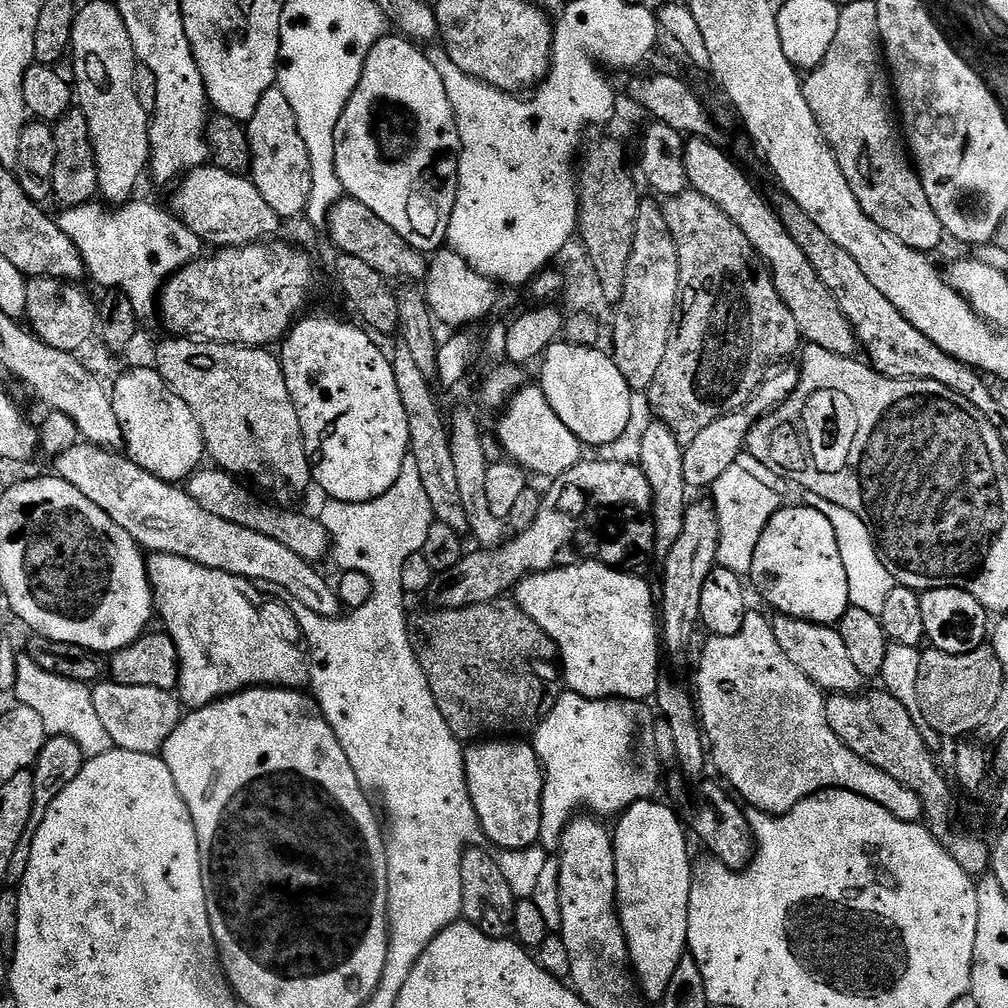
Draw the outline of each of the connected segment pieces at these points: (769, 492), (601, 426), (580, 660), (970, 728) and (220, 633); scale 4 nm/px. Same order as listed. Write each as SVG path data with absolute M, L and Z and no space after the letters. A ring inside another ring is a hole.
M737 462L717 478L710 488L710 499L718 514L718 558L717 565L733 571L741 578L747 577L754 566L754 552L758 550L758 538L776 512L782 507L780 496L760 476L755 476L743 463Z
M557 342L546 349L538 367L538 385L545 392L545 398L582 445L599 446L621 437L630 419L633 390L607 351Z
M573 562L549 572L525 576L514 589L514 603L522 609L550 639L556 643L565 687L588 700L619 699L626 702L653 699L657 695L660 675L662 638L658 625L658 608L648 580L630 576L604 564Z
M991 646L970 654L946 654L929 647L921 651L918 674L914 678L919 719L940 736L976 734L997 704L1005 679L1006 669Z
M151 553L147 557L148 580L152 583L154 608L163 629L178 646L180 683L178 699L185 709L205 708L225 696L243 692L245 688L271 686L304 690L310 684L310 660L305 649L291 644L266 617L260 613L262 592L253 581L210 570L198 562L178 558L174 554Z

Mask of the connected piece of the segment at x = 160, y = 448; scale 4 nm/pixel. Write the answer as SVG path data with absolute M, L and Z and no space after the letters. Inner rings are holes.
M155 367L130 369L125 376L117 378L116 385L111 385L110 391L114 414L118 414L122 426L127 455L138 466L142 466L142 470L154 474L159 480L184 482L201 467L200 459L203 461L206 453L198 418L194 418L194 410L190 410L190 406L186 406L186 402L172 392L171 386L160 377Z

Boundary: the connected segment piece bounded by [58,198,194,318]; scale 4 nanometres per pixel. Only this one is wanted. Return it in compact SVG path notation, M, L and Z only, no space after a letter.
M139 198L119 205L115 210L109 210L103 203L100 203L101 205L98 203L100 202L91 202L78 205L76 208L65 207L60 212L61 216L58 216L62 234L66 234L66 238L70 238L70 242L74 242L74 246L78 246L78 252L82 254L84 267L90 280L92 276L94 283L101 284L101 289L115 290L126 294L126 298L130 298L130 302L134 306L137 317L144 318L151 312L153 315L158 304L160 290L164 287L164 281L193 259L194 237L192 231L185 224L178 223L171 211L163 212L158 205L147 204L146 201L139 200Z

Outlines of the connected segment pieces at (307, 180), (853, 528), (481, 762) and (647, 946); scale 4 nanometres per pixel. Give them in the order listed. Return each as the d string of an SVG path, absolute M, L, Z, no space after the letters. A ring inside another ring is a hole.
M273 86L270 90L266 90L266 94L262 94L262 102L258 102L258 110L254 110L254 118L247 121L246 131L248 146L251 149L250 179L255 184L258 194L266 198L270 210L277 212L281 218L303 217L308 210L310 186L312 185L310 154L306 154L306 142L302 142L302 134L298 134L294 110L290 110L290 102L286 102L286 94L282 94L278 86Z
M804 492L803 507L818 510L818 514L826 514L830 518L830 526L834 526L834 534L838 538L838 550L842 554L842 566L846 566L846 582L850 586L849 605L858 610L866 610L873 618L879 618L886 606L886 598L890 598L890 590L897 587L896 579L886 570L876 552L876 541L868 531L866 522L858 518L850 510L842 510L842 506L834 506L834 502L826 502L826 498L818 498L818 494Z
M484 740L464 751L464 773L483 835L503 851L533 847L541 834L544 769L531 743L519 740Z
M656 798L634 802L620 813L615 824L612 845L616 855L616 907L628 943L628 958L643 999L660 1002L663 1001L666 986L670 986L670 978L674 978L674 970L678 970L678 962L685 956L688 947L688 907L694 875L694 863L688 857L690 836L685 825L684 828L680 825L675 810L659 804Z

